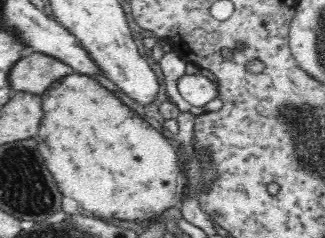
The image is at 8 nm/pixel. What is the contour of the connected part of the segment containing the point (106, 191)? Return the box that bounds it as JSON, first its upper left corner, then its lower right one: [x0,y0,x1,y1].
[35,70,181,220]

